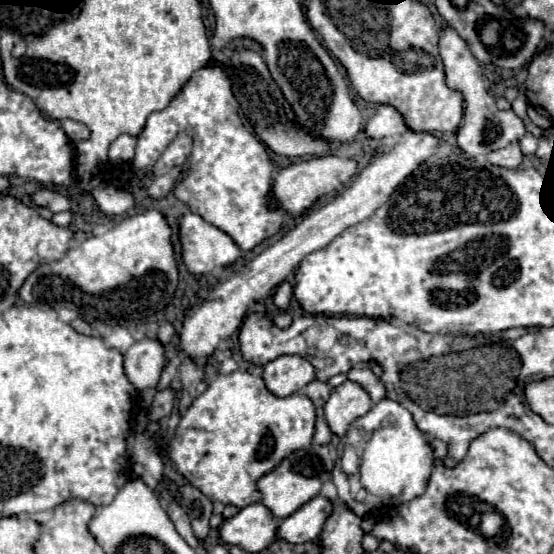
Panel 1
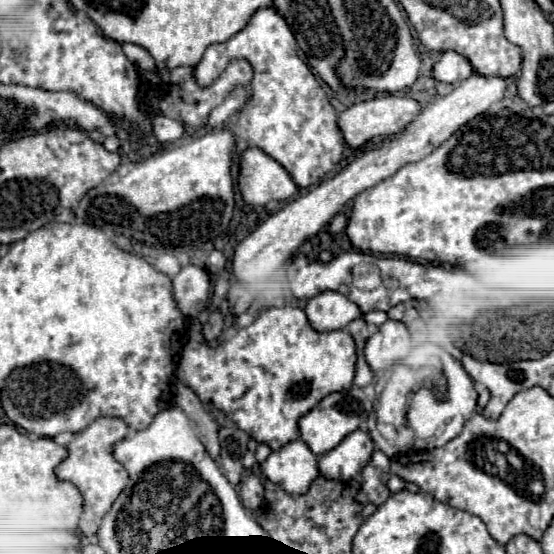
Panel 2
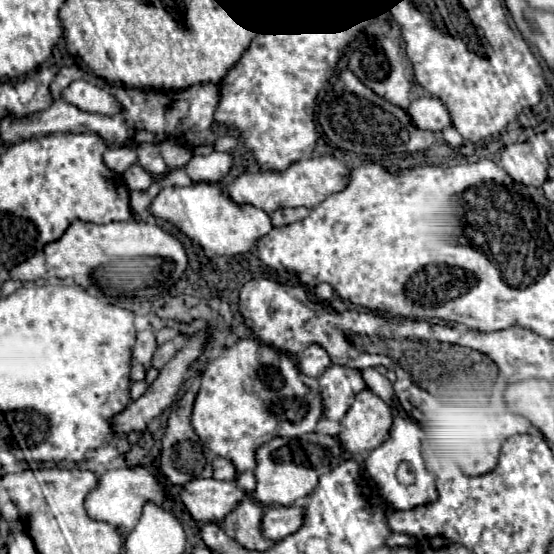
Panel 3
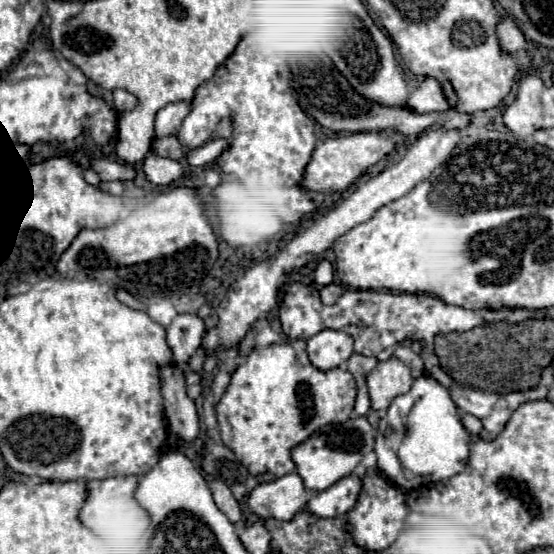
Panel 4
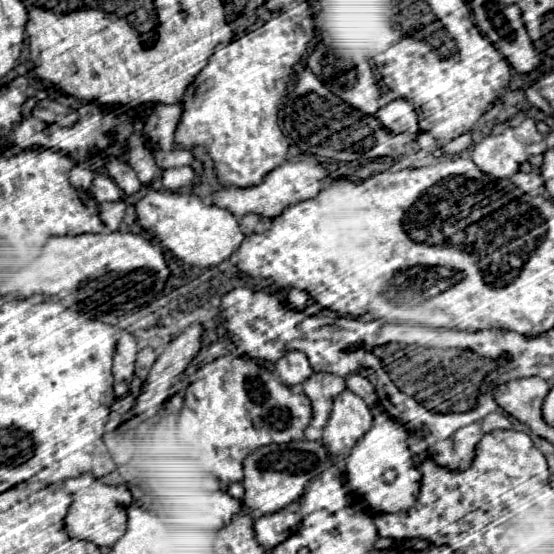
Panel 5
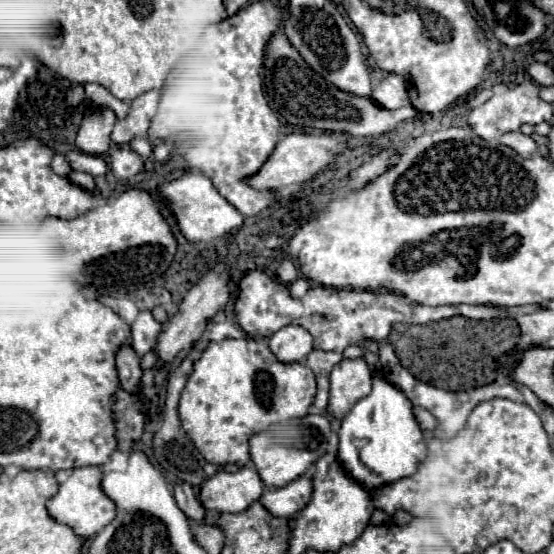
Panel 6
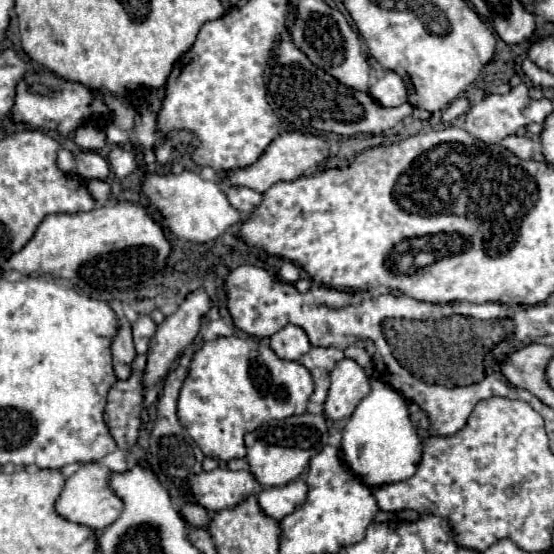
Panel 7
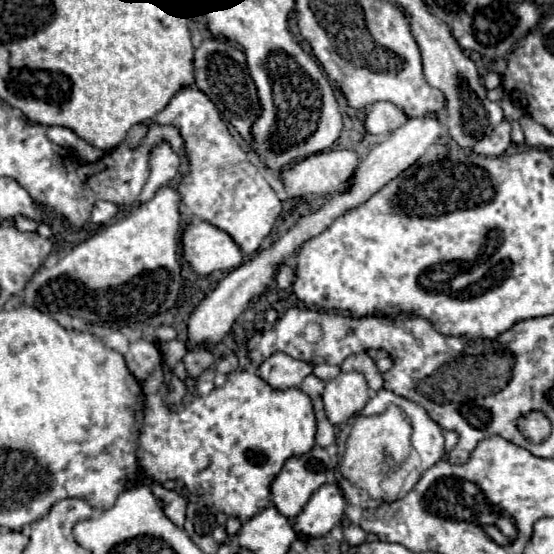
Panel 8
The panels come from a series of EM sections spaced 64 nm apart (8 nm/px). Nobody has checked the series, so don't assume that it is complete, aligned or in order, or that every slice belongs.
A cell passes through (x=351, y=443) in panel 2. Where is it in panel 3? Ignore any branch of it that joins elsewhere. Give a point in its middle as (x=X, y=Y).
(x=279, y=522)

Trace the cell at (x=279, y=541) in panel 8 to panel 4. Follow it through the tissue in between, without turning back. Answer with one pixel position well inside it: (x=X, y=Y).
(x=285, y=499)

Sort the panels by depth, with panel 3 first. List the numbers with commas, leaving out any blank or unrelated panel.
3, 5, 7, 6, 4, 1, 2, 8

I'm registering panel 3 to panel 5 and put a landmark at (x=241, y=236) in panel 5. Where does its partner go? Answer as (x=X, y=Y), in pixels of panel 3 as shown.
(x=268, y=229)

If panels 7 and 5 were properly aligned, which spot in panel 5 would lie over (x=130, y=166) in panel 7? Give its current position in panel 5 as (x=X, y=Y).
(x=139, y=189)

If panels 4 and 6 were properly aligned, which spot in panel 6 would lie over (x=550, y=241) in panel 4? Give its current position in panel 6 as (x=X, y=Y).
(x=514, y=241)

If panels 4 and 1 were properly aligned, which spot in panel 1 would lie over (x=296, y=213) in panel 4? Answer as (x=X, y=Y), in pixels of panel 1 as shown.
(x=251, y=240)

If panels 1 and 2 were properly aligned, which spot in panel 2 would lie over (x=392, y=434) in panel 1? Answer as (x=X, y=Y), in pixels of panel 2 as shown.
(x=431, y=379)

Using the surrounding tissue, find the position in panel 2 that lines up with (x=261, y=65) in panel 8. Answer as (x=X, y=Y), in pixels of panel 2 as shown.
(x=341, y=2)

